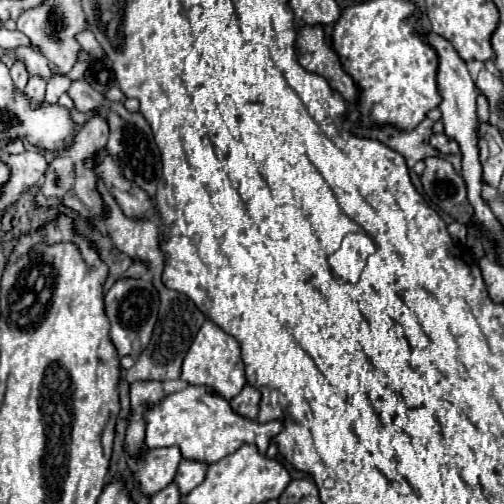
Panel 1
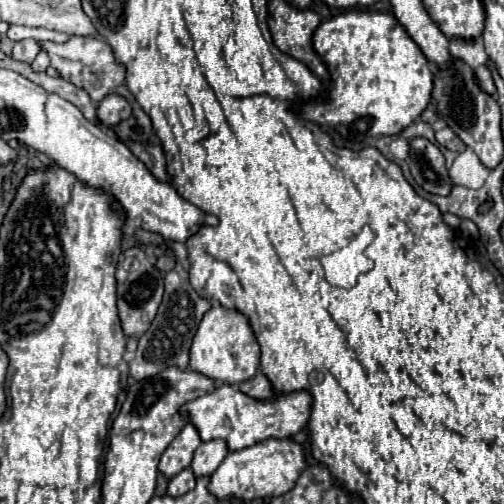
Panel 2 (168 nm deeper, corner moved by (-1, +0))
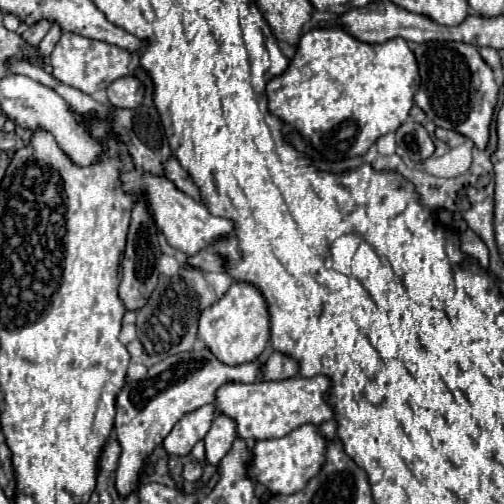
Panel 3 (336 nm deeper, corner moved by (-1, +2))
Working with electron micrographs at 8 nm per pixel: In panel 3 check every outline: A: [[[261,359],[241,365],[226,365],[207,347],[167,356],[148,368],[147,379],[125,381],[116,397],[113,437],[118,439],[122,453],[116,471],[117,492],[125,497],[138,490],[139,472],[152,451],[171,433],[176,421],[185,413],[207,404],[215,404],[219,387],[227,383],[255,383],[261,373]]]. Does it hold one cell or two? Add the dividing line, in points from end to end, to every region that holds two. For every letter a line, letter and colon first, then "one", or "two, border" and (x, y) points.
A: one

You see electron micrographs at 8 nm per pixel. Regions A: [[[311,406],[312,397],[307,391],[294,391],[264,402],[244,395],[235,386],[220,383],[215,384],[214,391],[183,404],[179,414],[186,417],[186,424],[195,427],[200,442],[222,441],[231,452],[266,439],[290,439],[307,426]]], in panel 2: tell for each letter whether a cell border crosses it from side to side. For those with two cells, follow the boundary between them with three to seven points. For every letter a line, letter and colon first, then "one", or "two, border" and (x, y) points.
A: one

